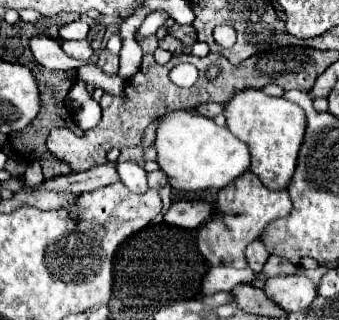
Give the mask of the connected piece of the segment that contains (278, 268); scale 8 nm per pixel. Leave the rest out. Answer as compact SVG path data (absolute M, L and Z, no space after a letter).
M274 255L266 261L266 267L262 269L262 273L264 273L266 277L284 277L284 275L292 275L292 273L296 273L296 271L298 271L298 267L292 265L288 259L274 257Z

